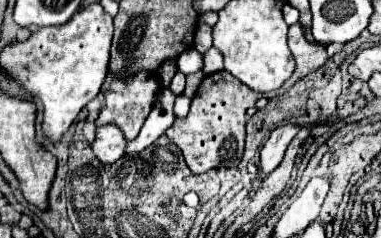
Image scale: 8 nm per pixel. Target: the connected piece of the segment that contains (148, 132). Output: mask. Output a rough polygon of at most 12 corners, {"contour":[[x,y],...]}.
{"contour":[[168,87],[126,153],[140,153],[176,121],[176,95]]}

